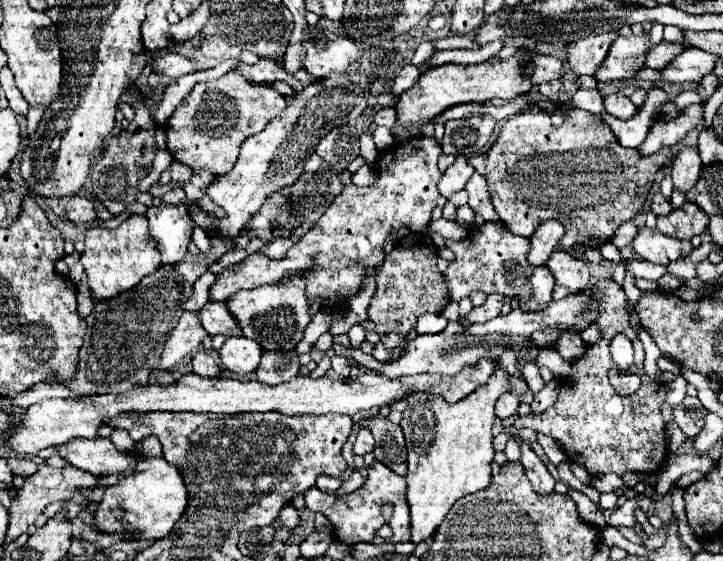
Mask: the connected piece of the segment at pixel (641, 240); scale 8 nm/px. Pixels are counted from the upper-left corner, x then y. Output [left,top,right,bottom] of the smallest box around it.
[632,227,692,265]

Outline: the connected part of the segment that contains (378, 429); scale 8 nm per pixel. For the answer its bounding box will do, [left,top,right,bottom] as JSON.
[360,417,406,475]

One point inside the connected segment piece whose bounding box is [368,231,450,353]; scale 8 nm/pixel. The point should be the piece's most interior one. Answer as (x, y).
(409, 284)

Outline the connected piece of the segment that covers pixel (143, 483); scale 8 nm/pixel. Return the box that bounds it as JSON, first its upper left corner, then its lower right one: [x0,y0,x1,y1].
[94,459,188,541]

